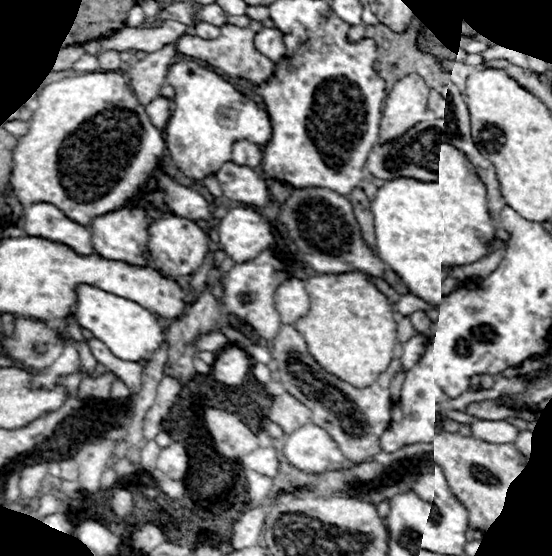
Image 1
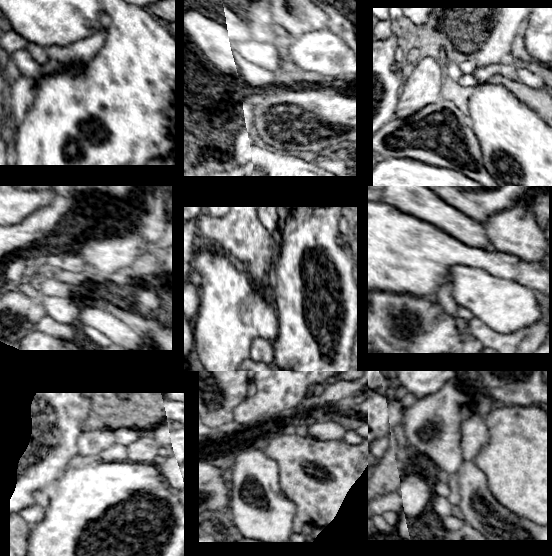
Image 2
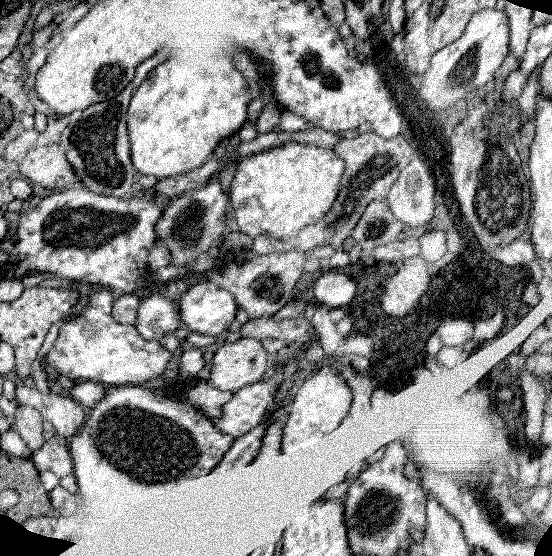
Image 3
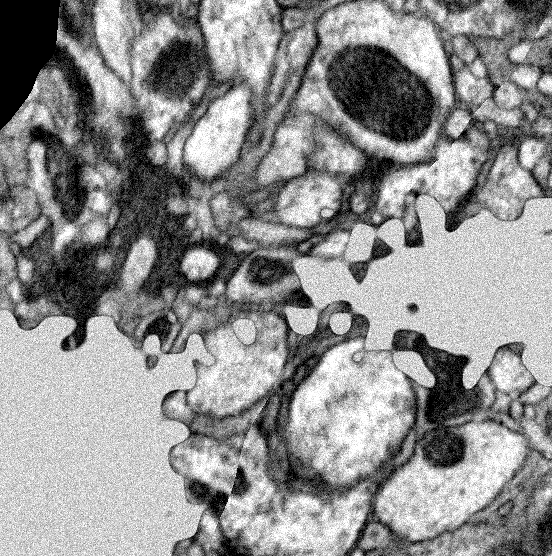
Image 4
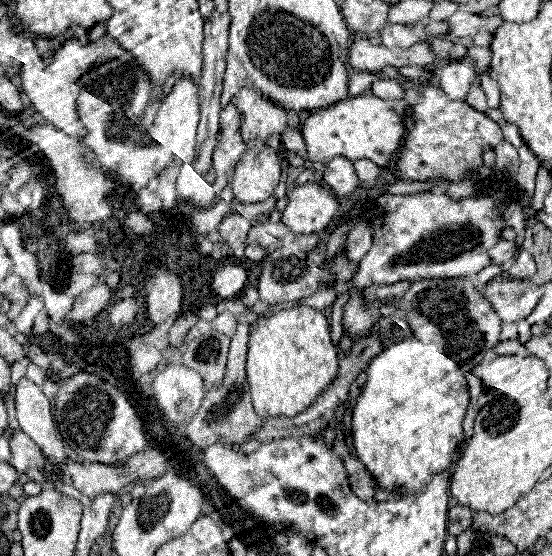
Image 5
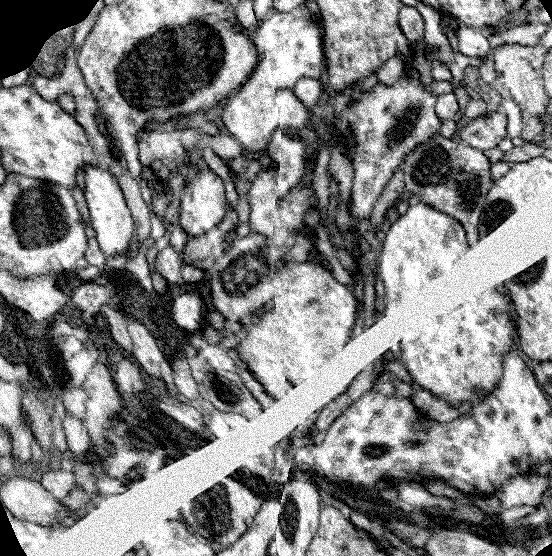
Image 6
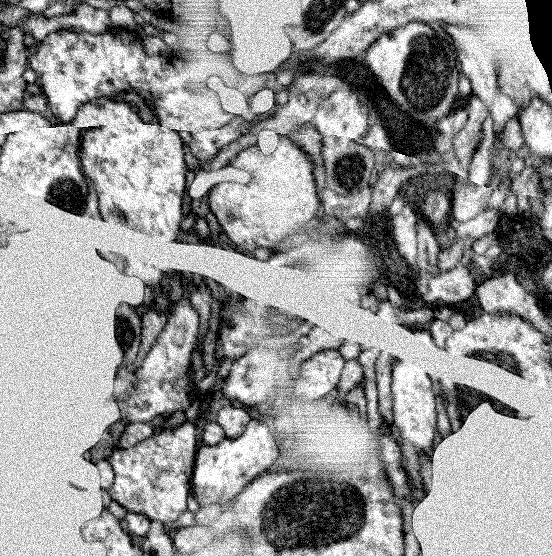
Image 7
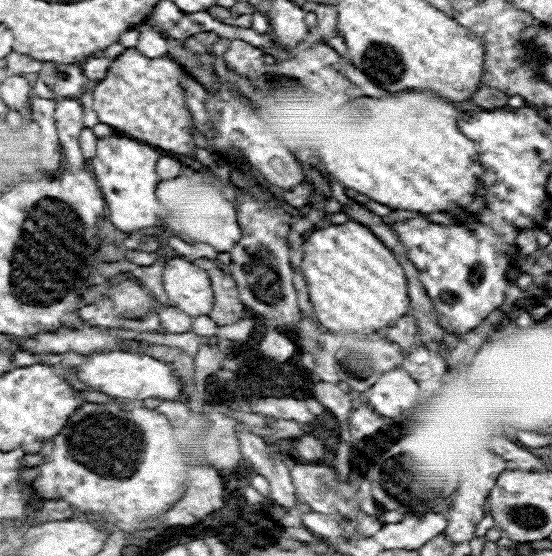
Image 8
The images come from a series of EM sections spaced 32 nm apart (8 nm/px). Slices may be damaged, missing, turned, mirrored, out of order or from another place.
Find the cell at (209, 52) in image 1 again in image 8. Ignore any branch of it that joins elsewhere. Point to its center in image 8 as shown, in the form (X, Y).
(143, 96)

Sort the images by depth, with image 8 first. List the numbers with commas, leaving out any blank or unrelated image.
8, 7, 6, 5, 4, 3, 2, 1

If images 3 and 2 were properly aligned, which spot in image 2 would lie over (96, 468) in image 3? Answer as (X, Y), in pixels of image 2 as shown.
(116, 485)

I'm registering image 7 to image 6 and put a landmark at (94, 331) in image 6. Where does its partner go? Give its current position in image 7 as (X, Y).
(454, 253)

